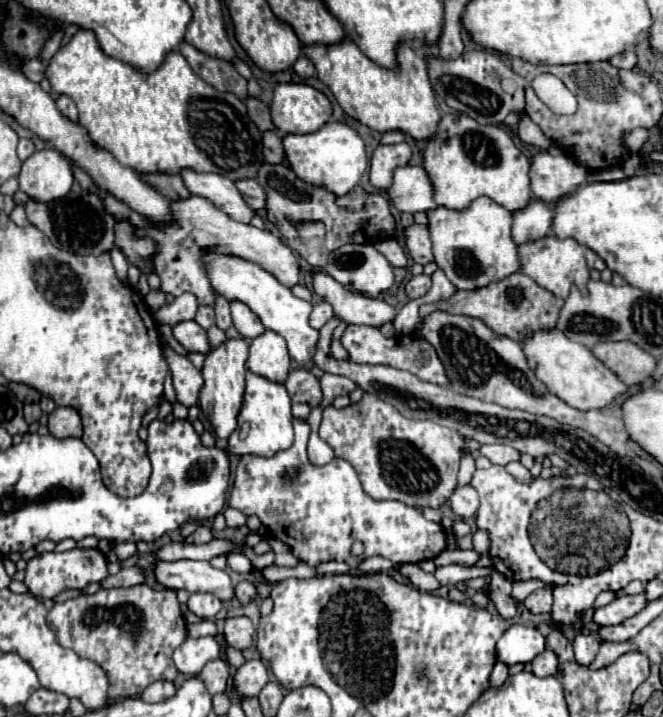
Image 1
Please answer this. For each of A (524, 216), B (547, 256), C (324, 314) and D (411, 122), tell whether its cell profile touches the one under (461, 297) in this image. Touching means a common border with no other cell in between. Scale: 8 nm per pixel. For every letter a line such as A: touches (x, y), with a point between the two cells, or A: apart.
A: apart
B: touches (540, 285)
C: apart
D: apart

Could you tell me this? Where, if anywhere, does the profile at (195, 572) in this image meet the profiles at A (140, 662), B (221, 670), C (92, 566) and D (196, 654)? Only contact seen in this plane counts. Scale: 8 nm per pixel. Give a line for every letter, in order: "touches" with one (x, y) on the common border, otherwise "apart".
A: touches (167, 587)
B: apart
C: apart
D: apart

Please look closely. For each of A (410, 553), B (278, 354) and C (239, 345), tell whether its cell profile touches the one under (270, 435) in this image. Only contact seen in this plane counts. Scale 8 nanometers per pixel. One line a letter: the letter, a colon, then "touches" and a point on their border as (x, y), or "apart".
A: touches (277, 451)
B: touches (265, 377)
C: touches (241, 405)

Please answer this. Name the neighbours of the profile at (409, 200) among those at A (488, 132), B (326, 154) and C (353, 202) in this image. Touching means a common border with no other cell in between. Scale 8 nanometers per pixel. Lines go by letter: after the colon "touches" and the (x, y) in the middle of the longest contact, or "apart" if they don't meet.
A: touches (430, 184)
B: apart
C: apart

